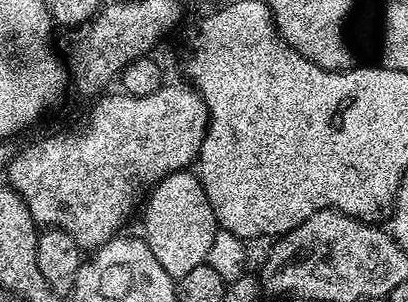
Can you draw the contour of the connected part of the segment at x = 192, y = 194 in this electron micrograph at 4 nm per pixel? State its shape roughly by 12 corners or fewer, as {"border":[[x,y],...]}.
{"border":[[198,176],[150,190],[143,238],[176,281],[206,262],[219,230]]}

